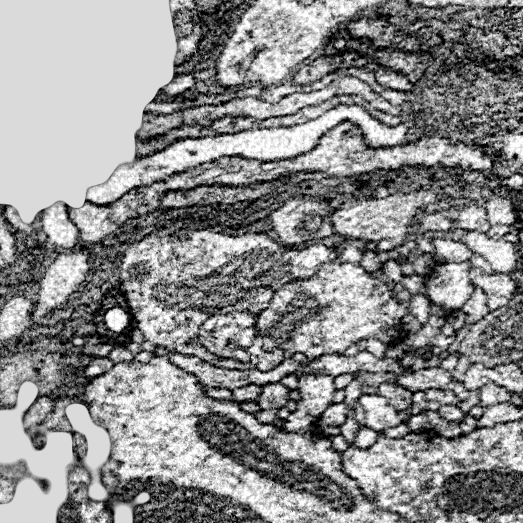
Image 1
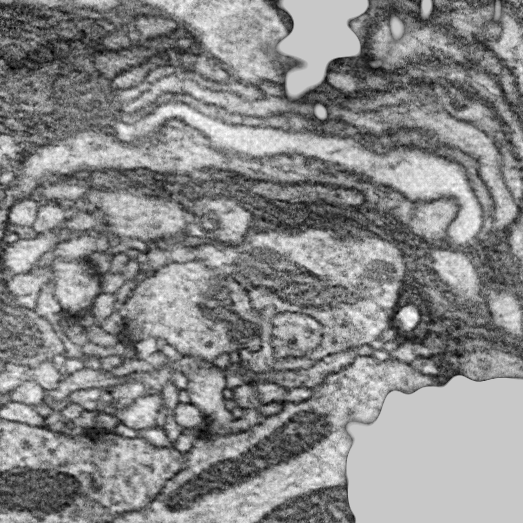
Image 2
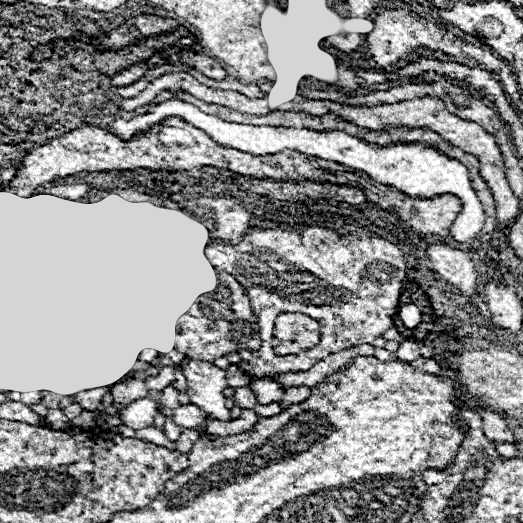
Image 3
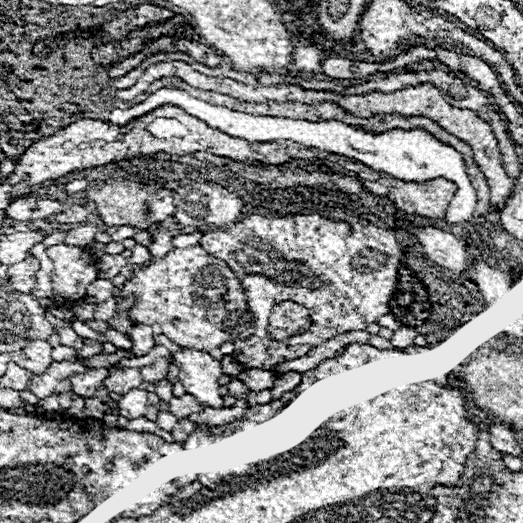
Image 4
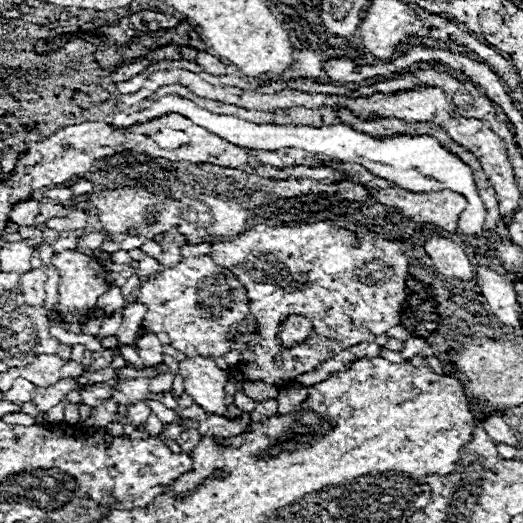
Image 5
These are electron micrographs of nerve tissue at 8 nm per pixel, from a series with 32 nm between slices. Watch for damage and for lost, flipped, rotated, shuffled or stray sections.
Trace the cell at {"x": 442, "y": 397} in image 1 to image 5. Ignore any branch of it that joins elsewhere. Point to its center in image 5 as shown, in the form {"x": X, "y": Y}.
{"x": 94, "y": 397}

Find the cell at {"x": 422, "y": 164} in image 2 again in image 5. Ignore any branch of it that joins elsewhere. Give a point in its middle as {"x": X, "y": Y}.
{"x": 419, "y": 163}

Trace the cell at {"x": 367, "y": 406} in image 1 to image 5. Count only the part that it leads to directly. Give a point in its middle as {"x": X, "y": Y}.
{"x": 138, "y": 414}

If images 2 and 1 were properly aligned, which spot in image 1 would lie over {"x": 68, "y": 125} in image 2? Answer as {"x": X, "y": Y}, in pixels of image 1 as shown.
{"x": 454, "y": 125}

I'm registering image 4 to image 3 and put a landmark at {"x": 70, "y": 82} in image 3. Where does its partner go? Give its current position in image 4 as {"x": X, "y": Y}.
{"x": 68, "y": 79}

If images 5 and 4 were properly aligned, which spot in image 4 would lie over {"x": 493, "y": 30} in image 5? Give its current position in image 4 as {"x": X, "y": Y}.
{"x": 489, "y": 23}

